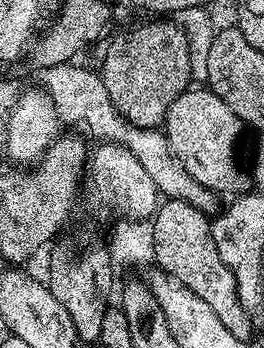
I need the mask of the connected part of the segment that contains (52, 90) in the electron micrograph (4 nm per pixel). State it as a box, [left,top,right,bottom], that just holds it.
[42,62,216,214]

